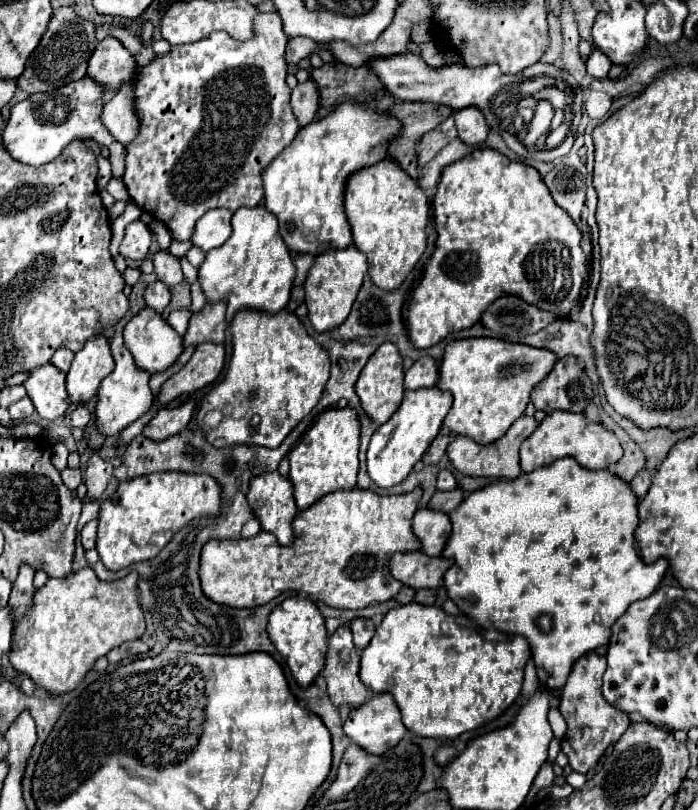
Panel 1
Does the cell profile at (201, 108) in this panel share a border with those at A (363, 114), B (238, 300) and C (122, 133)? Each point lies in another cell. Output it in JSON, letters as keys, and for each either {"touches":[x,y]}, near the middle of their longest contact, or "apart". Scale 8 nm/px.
{"A":{"touches":[272,161]},"B":{"touches":[247,206]},"C":{"touches":[135,112]}}

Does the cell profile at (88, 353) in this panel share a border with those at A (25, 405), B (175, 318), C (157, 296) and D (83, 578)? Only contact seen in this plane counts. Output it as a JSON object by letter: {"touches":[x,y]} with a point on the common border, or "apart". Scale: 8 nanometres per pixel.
{"A":"apart","B":"apart","C":"apart","D":"apart"}

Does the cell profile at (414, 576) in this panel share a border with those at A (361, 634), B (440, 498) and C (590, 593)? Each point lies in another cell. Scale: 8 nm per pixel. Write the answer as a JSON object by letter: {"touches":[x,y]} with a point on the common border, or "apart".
{"A":"apart","B":"apart","C":{"touches":[447,568]}}

